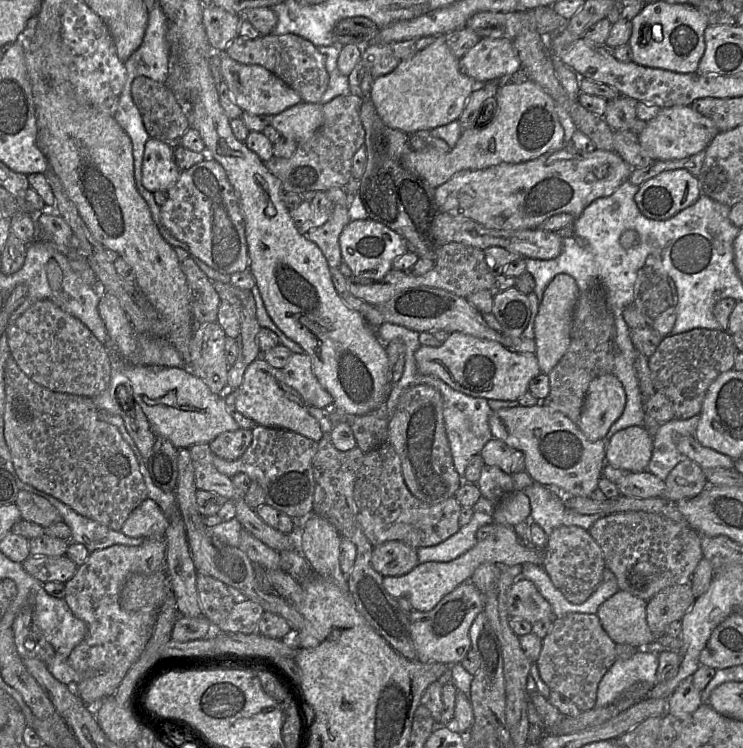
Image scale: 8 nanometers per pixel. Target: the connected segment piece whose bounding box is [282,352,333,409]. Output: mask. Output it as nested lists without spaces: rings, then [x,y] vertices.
[[[292,352],[282,373],[285,383],[294,389],[308,406],[320,409],[333,407],[333,398],[314,375],[311,358],[306,353]]]

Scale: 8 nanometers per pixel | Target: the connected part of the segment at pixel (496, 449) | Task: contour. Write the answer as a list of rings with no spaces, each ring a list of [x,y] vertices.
[[[491,438],[479,455],[484,465],[496,466],[506,474],[525,471],[524,454],[499,439]]]

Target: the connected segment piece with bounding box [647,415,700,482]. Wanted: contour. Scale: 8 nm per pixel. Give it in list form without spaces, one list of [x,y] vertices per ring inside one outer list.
[[[699,415],[688,419],[673,418],[654,430],[653,451],[647,470],[665,482],[670,471],[684,458],[676,443],[679,436],[695,434]]]

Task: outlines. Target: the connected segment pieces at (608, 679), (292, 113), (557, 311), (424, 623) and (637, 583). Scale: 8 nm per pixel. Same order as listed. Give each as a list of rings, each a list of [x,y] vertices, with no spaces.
[[[637,651],[631,658],[626,660],[616,659],[599,682],[595,707],[600,708],[613,704],[630,686],[639,682],[649,684],[652,689],[656,685],[658,665],[658,655],[649,651]]]
[[[304,101],[273,115],[271,120],[280,137],[297,143],[307,141],[322,124],[322,104]]]
[[[558,274],[546,287],[539,302],[535,319],[535,355],[543,374],[548,374],[560,361],[570,345],[573,313],[579,299],[580,290],[575,279],[568,274]]]
[[[467,580],[444,596],[428,612],[412,610],[409,613],[409,631],[413,641],[417,661],[420,663],[459,664],[471,649],[469,629],[476,616],[484,611],[483,595]]]
[[[643,511],[608,514],[598,519],[588,532],[600,546],[605,566],[614,574],[619,590],[645,602],[666,587],[690,582],[698,563],[704,558],[701,535],[696,530],[686,521],[676,522],[659,514]]]

